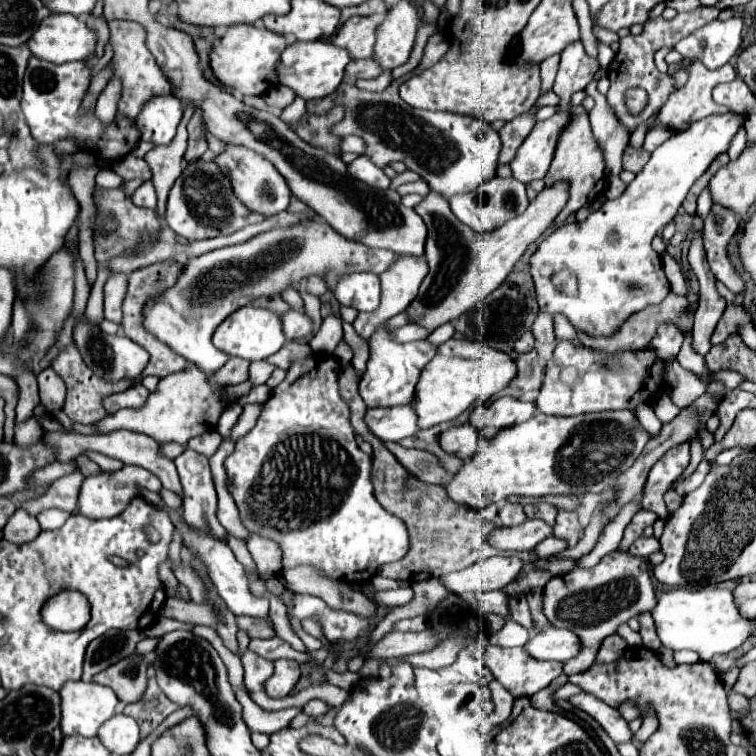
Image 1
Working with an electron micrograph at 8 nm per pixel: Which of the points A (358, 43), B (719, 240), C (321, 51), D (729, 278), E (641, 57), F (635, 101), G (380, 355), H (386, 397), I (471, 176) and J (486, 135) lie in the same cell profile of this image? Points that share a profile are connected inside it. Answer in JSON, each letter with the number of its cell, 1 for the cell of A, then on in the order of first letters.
{"A":1,"B":2,"C":3,"D":2,"E":4,"F":5,"G":6,"H":6,"I":7,"J":7}

